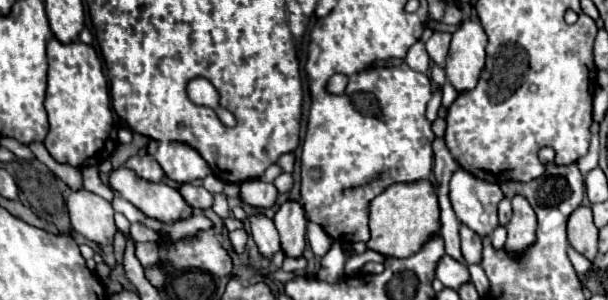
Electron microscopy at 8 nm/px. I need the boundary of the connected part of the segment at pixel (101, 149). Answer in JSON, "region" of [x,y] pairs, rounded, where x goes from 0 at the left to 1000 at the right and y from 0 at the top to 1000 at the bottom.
{"region":[[[84,123],[77,143],[81,263],[74,363],[81,383],[81,443],[71,470],[84,523],[120,557],[143,557],[173,537],[192,490],[192,410],[186,403],[183,337],[169,217],[156,163],[133,137],[100,143]]]}

